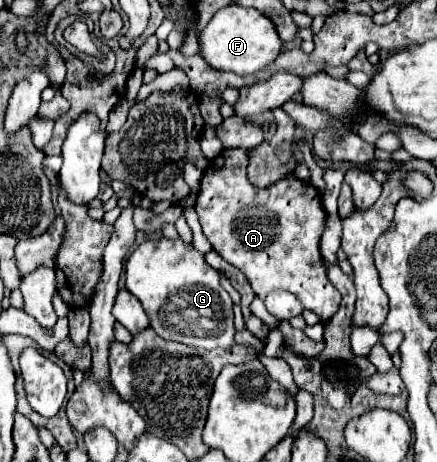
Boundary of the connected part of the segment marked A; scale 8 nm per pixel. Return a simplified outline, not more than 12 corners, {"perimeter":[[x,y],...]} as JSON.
{"perimeter":[[249,149],[203,171],[203,235],[255,295],[331,317],[341,293],[319,245],[319,191],[259,189]]}

